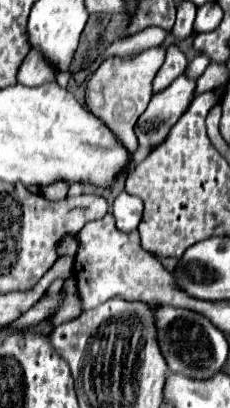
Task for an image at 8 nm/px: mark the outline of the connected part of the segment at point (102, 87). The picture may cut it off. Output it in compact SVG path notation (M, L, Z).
M156 46L140 52L134 58L122 60L122 58L108 58L104 60L98 70L92 74L86 90L86 104L94 116L98 116L116 136L118 140L130 150L136 152L138 140L134 132L134 124L138 116L144 112L144 108L150 102L152 96L152 78L156 76L158 68L164 62L166 48Z

